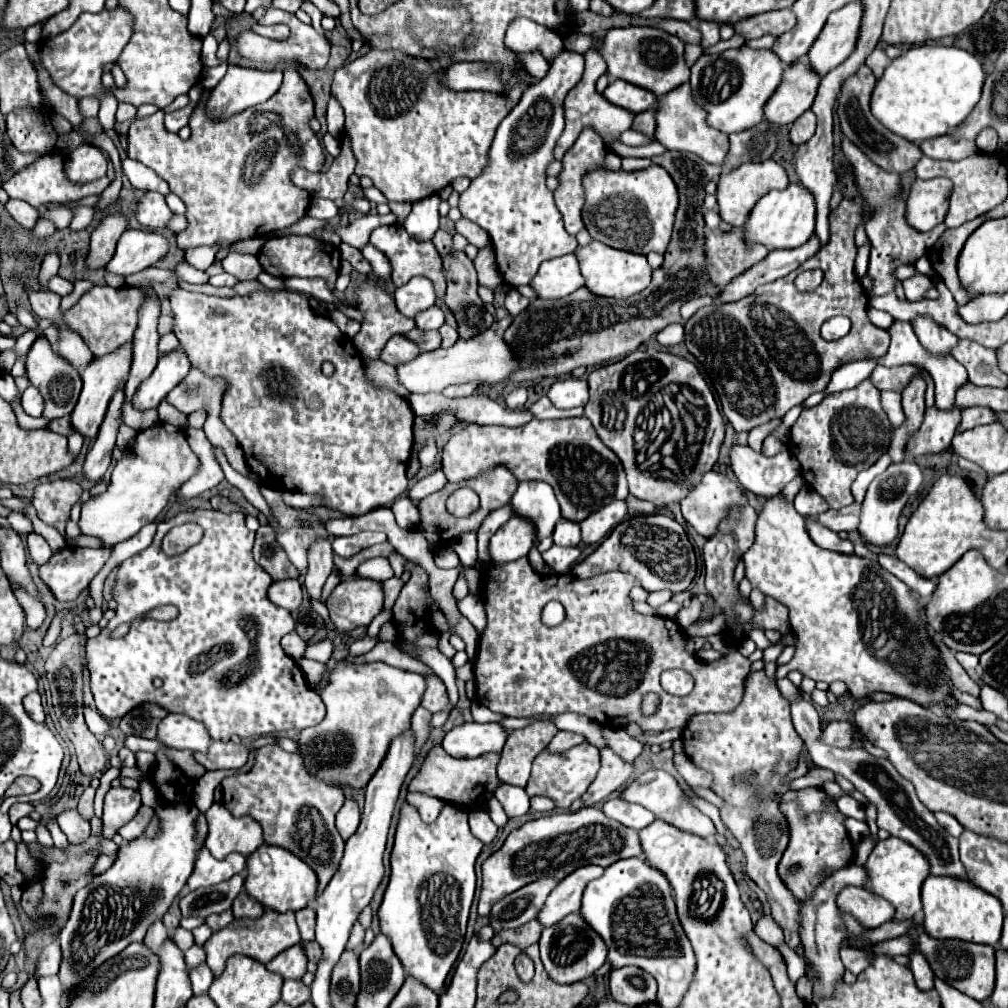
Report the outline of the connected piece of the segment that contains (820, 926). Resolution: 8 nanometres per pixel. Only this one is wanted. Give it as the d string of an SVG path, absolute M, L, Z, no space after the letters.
M849 865L845 869L839 869L831 879L825 883L819 883L815 887L815 893L811 899L799 901L799 937L805 945L805 955L811 963L813 973L819 977L819 981L813 983L813 995L815 997L827 997L833 991L833 985L839 977L843 977L843 963L839 959L839 949L847 939L847 927L839 915L835 903L835 895L843 889L843 885L857 885L861 887L865 883L865 869L859 865Z

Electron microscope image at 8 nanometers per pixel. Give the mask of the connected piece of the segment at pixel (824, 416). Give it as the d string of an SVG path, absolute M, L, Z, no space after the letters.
M871 379L857 387L831 393L819 405L803 409L789 431L787 447L799 459L803 479L827 499L833 509L853 503L851 483L857 473L871 467L891 445L891 423L881 409L879 389Z

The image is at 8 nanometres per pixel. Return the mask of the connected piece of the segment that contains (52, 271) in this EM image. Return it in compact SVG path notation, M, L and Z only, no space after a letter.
M49 251L45 255L45 259L43 259L43 263L41 263L41 273L39 273L39 283L41 283L43 289L47 289L45 283L53 275L57 275L57 267L59 267L59 255L57 255L57 251Z

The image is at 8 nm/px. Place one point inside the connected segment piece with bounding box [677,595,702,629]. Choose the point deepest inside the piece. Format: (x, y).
(687, 616)

